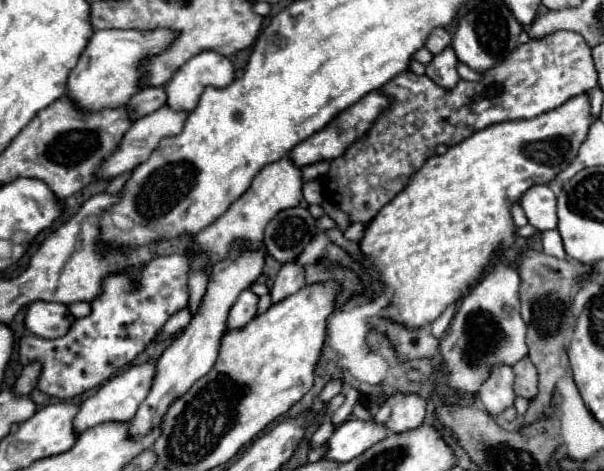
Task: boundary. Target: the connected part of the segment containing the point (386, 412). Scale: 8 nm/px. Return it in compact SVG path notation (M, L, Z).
M397 393L379 407L373 419L377 423L383 423L393 433L411 431L415 427L421 427L425 417L425 405L425 399L419 395Z

